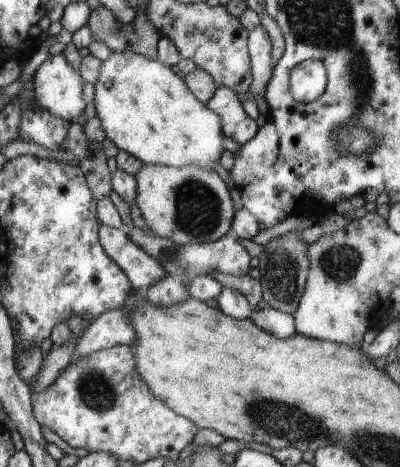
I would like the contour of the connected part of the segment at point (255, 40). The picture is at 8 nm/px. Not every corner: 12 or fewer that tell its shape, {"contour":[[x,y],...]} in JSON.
{"contour":[[262,23],[252,30],[252,94],[264,98],[274,60]]}

